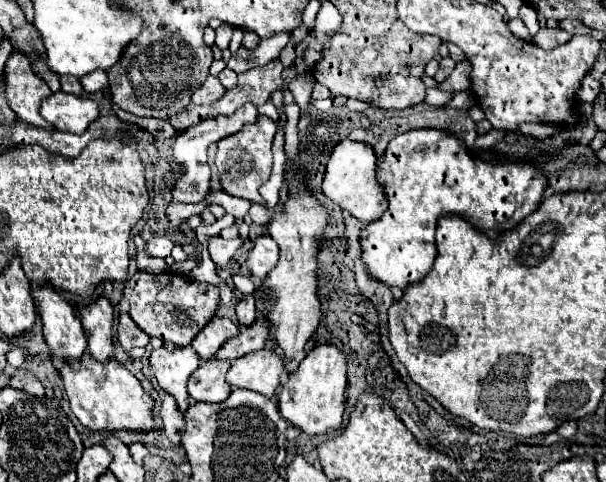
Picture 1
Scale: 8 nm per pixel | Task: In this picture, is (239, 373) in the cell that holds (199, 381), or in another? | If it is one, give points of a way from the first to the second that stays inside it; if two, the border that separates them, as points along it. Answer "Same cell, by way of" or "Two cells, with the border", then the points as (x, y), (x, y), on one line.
Two cells, with the border (231, 361), (231, 368), (228, 370), (228, 373), (226, 374), (226, 380), (233, 389)

